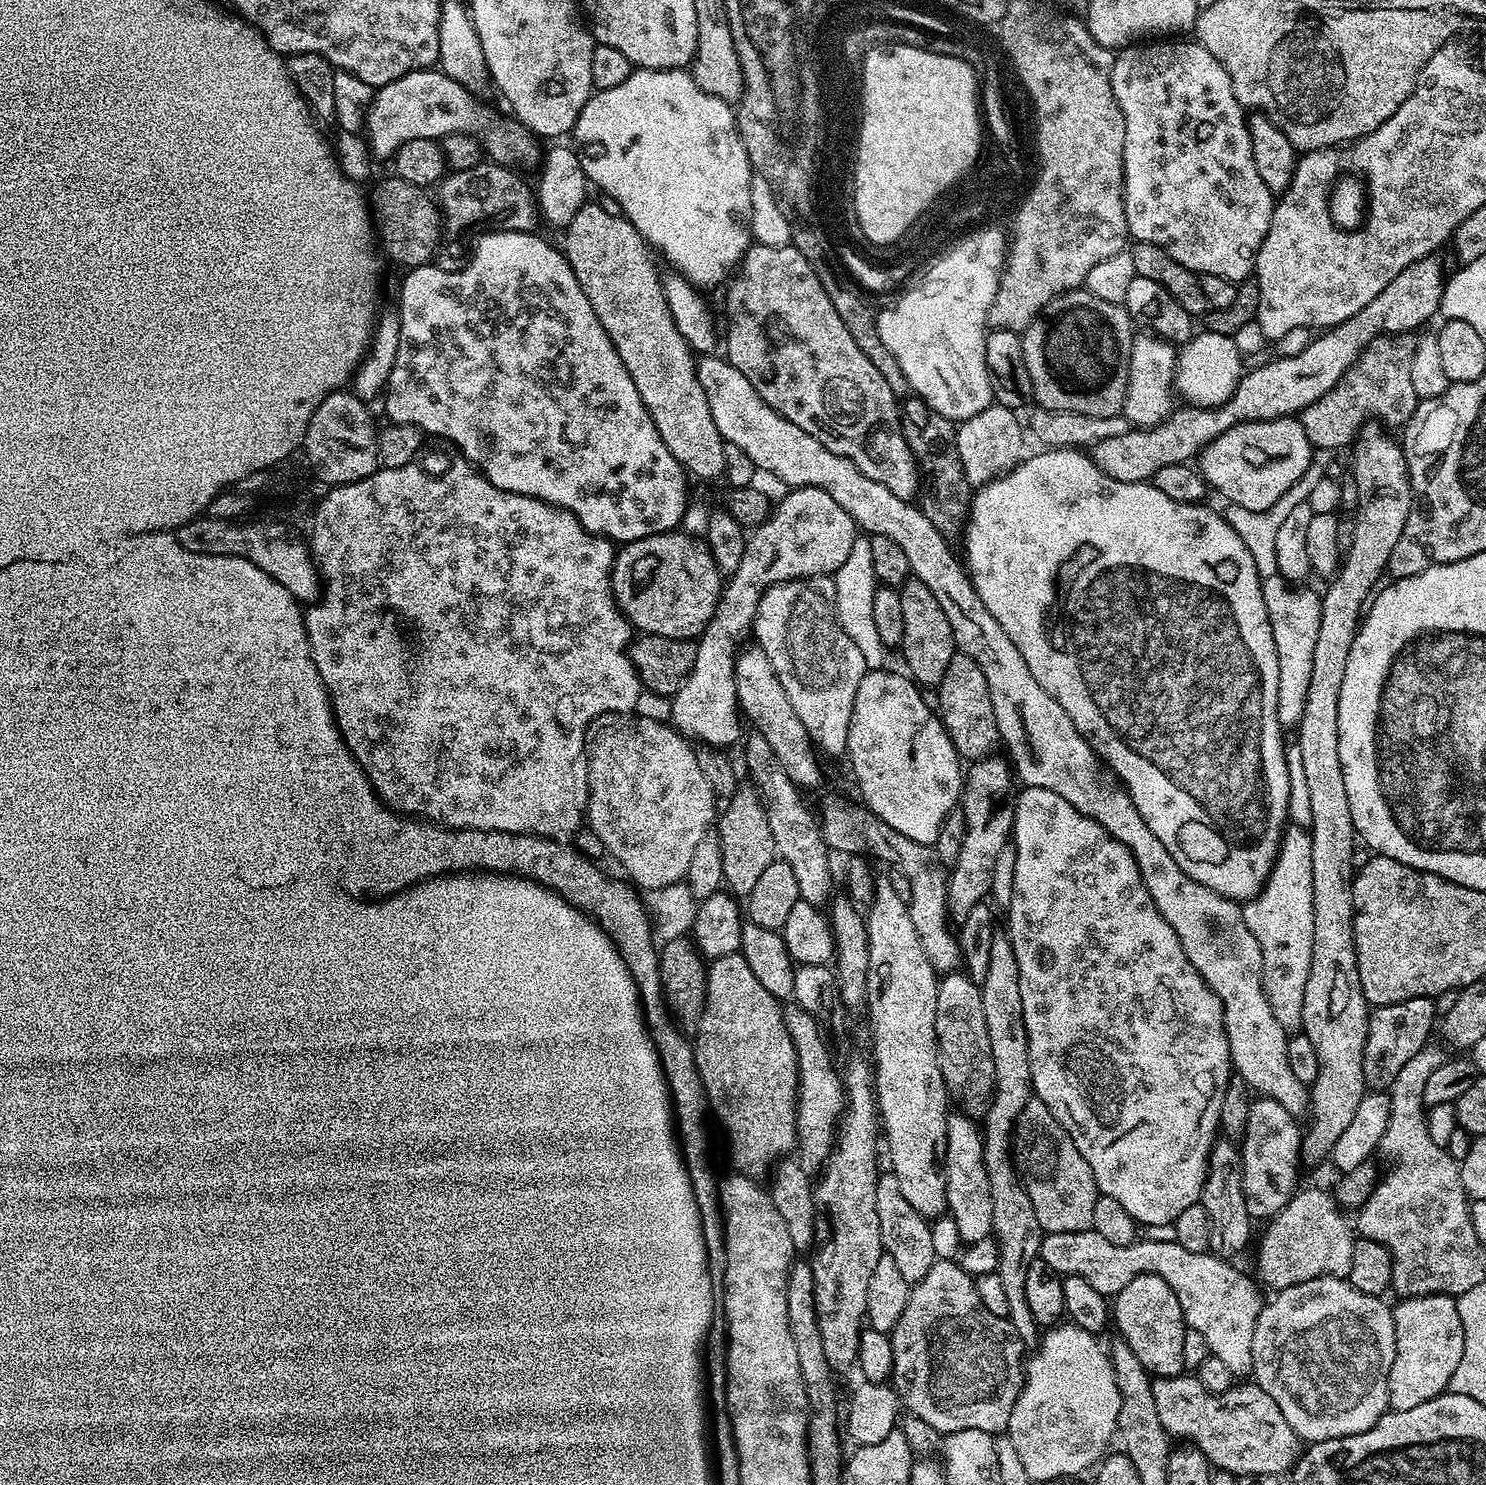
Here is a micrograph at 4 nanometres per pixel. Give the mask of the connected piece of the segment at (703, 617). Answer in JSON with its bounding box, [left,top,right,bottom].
[612,530,722,641]

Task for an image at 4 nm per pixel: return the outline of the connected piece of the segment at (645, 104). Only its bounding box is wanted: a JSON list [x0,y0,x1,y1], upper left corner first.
[574,68,752,290]

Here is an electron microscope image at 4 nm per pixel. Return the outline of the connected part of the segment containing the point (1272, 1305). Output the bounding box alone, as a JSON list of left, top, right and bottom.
[1251,1276,1396,1442]

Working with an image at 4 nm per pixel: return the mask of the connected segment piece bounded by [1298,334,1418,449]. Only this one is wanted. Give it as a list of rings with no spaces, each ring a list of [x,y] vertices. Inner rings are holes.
[[[1385,334],[1377,336],[1363,352],[1360,359],[1318,402],[1306,406],[1298,419],[1306,430],[1306,436],[1317,449],[1344,448],[1353,443],[1365,424],[1373,420],[1385,429],[1403,429],[1414,414],[1418,397],[1415,390],[1408,390],[1406,384],[1398,382],[1398,370],[1392,360],[1394,338]]]

